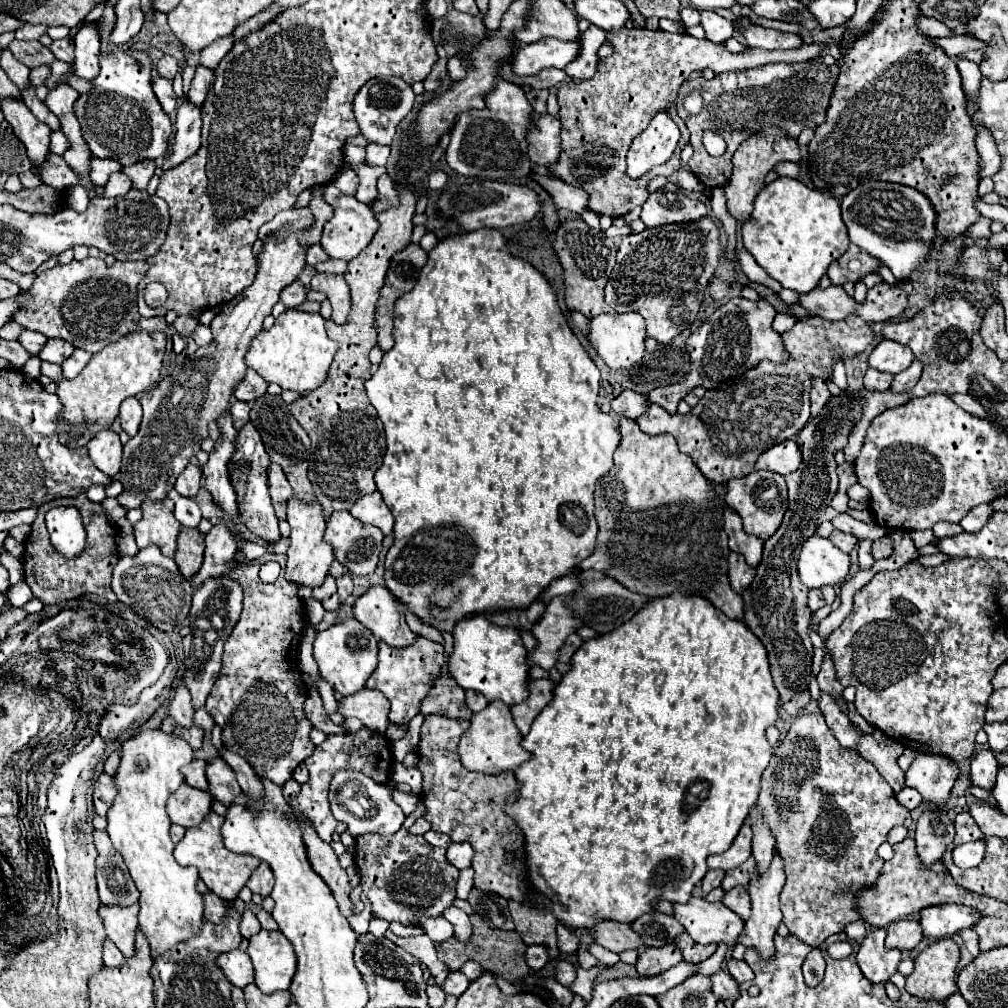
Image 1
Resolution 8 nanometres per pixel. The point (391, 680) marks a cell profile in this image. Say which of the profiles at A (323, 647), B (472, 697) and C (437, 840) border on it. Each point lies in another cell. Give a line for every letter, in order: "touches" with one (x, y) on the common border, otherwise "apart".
A: touches (377, 663)
B: apart
C: apart

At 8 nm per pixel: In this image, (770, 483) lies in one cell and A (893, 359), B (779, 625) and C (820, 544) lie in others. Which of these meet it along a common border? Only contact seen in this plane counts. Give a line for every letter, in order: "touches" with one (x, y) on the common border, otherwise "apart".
A: apart
B: touches (785, 511)
C: apart

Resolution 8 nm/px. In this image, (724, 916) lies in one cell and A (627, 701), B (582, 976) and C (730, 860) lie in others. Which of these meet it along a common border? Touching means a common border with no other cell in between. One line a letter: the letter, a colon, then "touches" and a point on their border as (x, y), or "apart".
A: touches (682, 903)
B: apart
C: apart

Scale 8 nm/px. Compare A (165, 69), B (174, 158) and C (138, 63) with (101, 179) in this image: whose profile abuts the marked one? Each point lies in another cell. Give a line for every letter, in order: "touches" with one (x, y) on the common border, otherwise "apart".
A: apart
B: apart
C: touches (108, 158)

